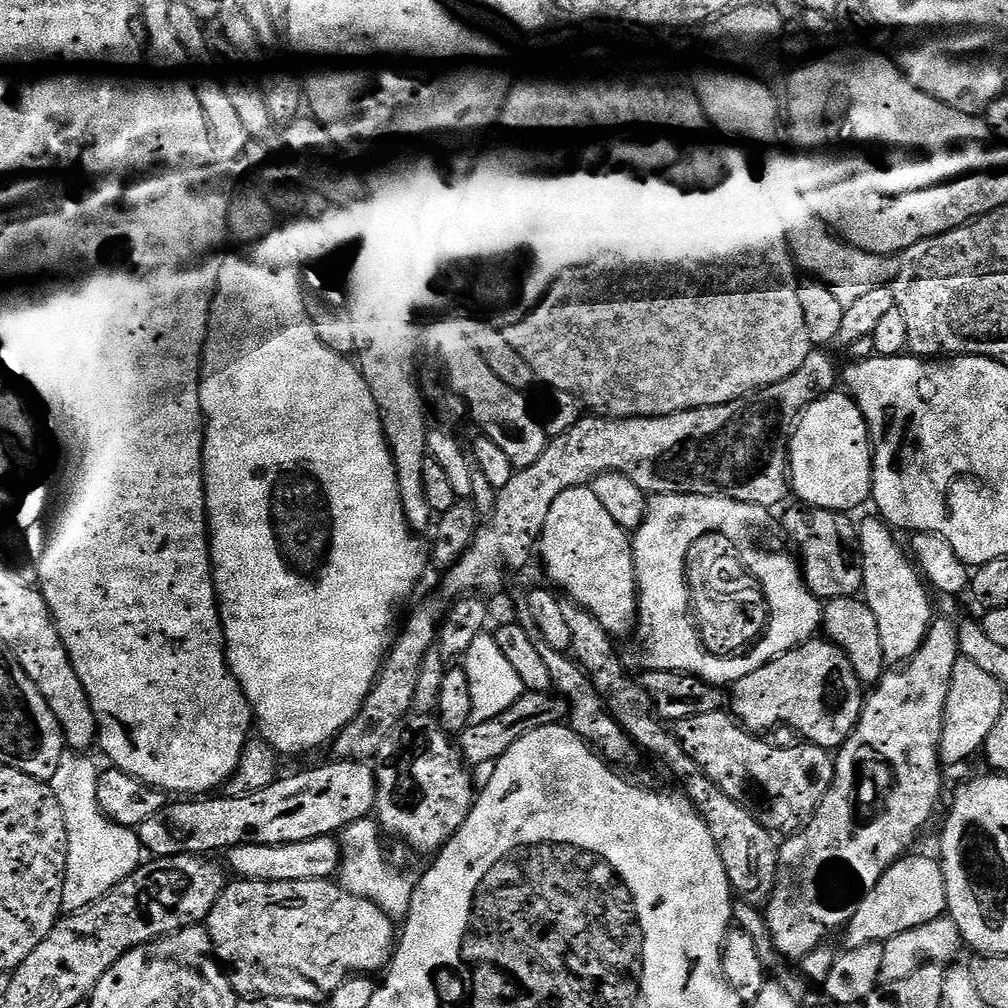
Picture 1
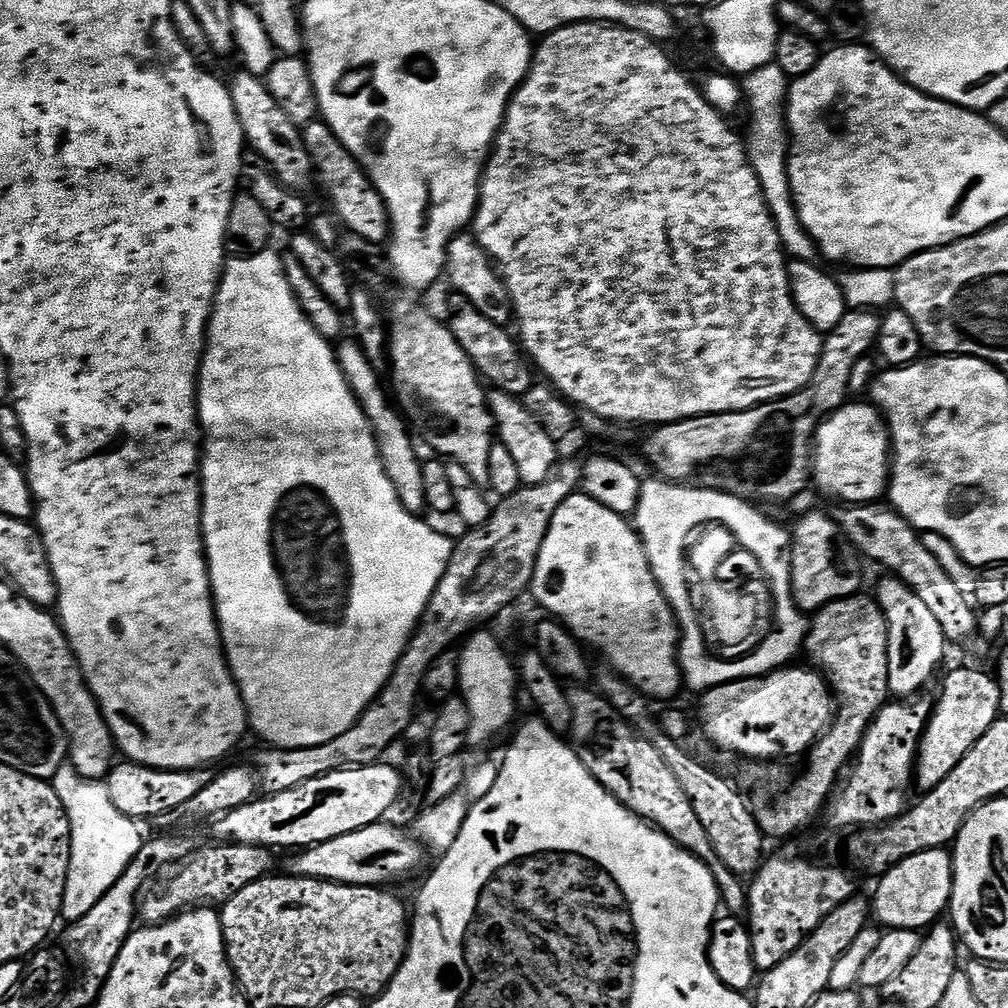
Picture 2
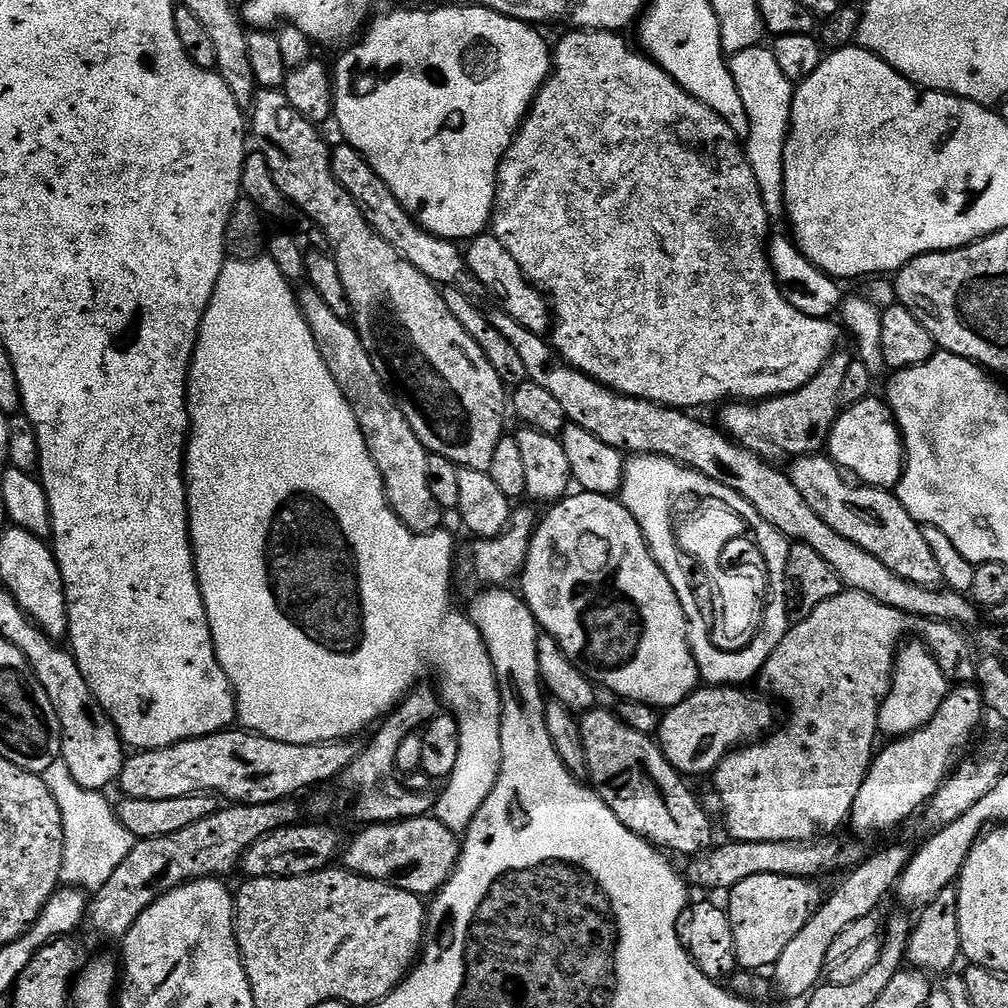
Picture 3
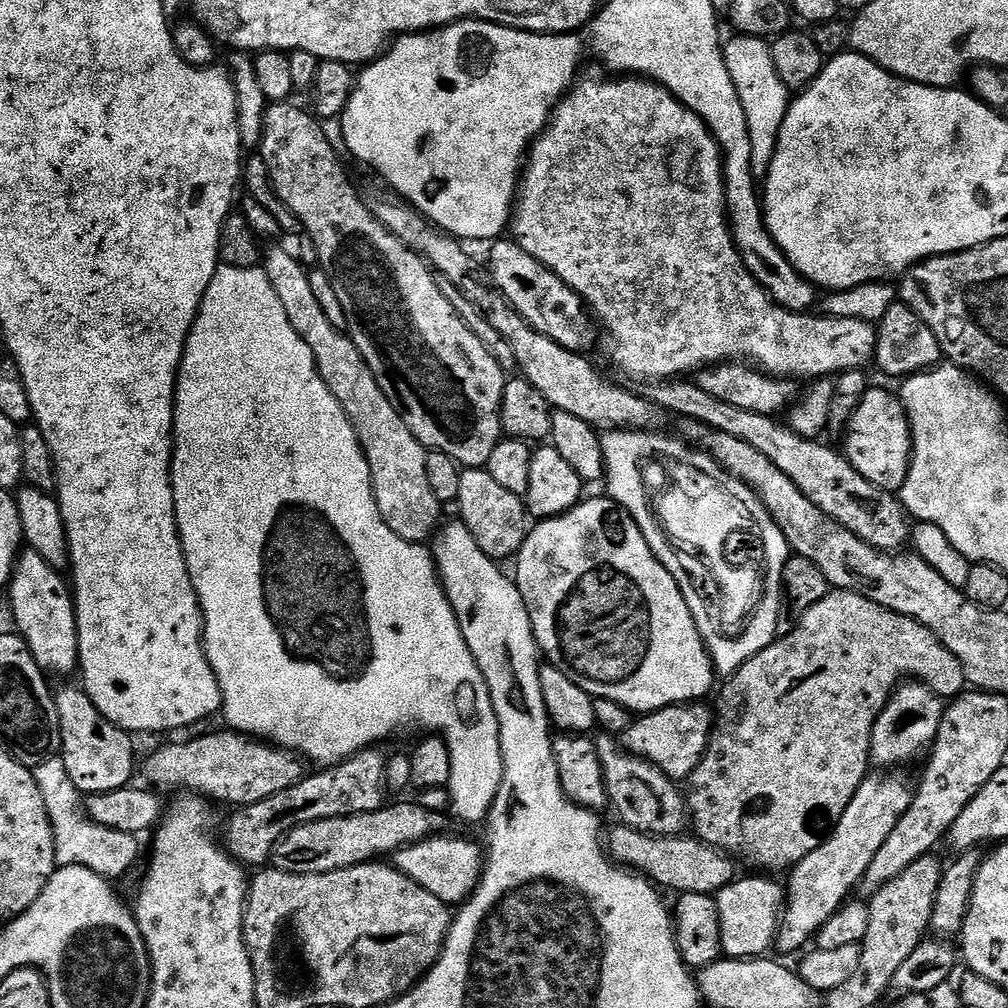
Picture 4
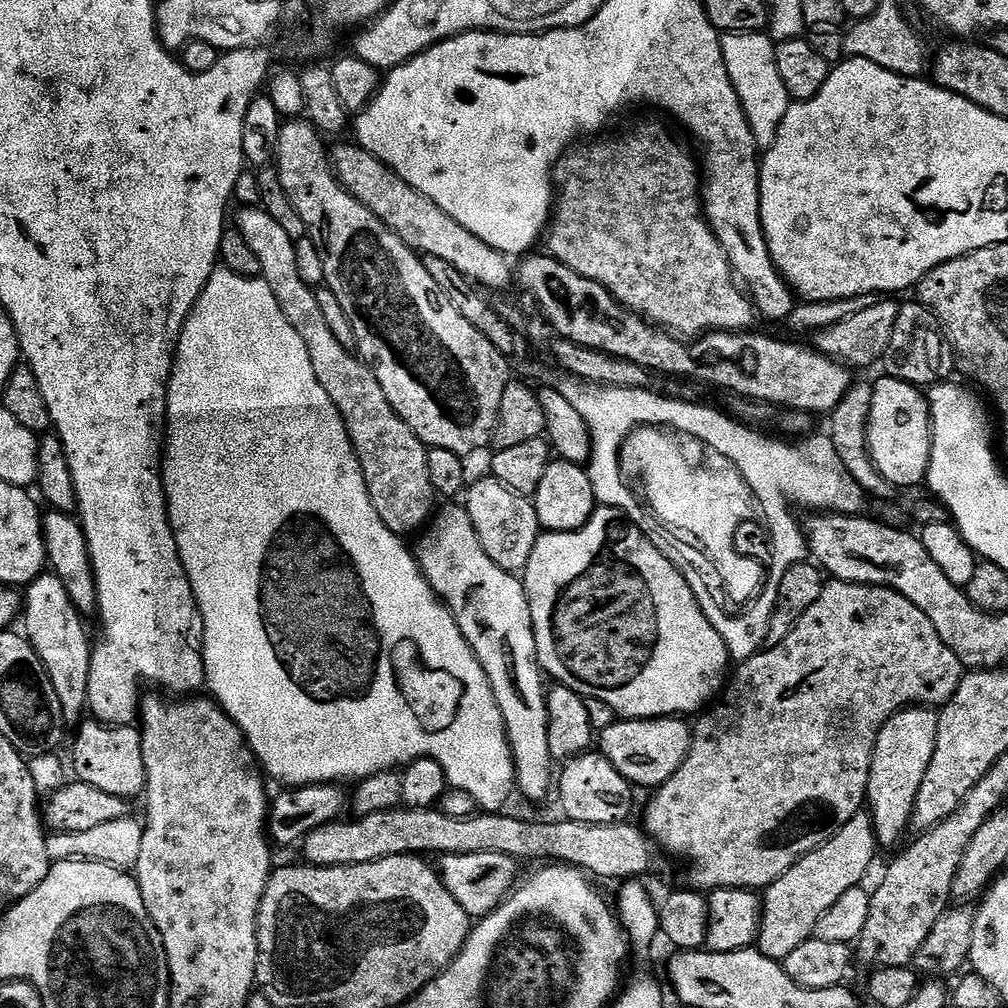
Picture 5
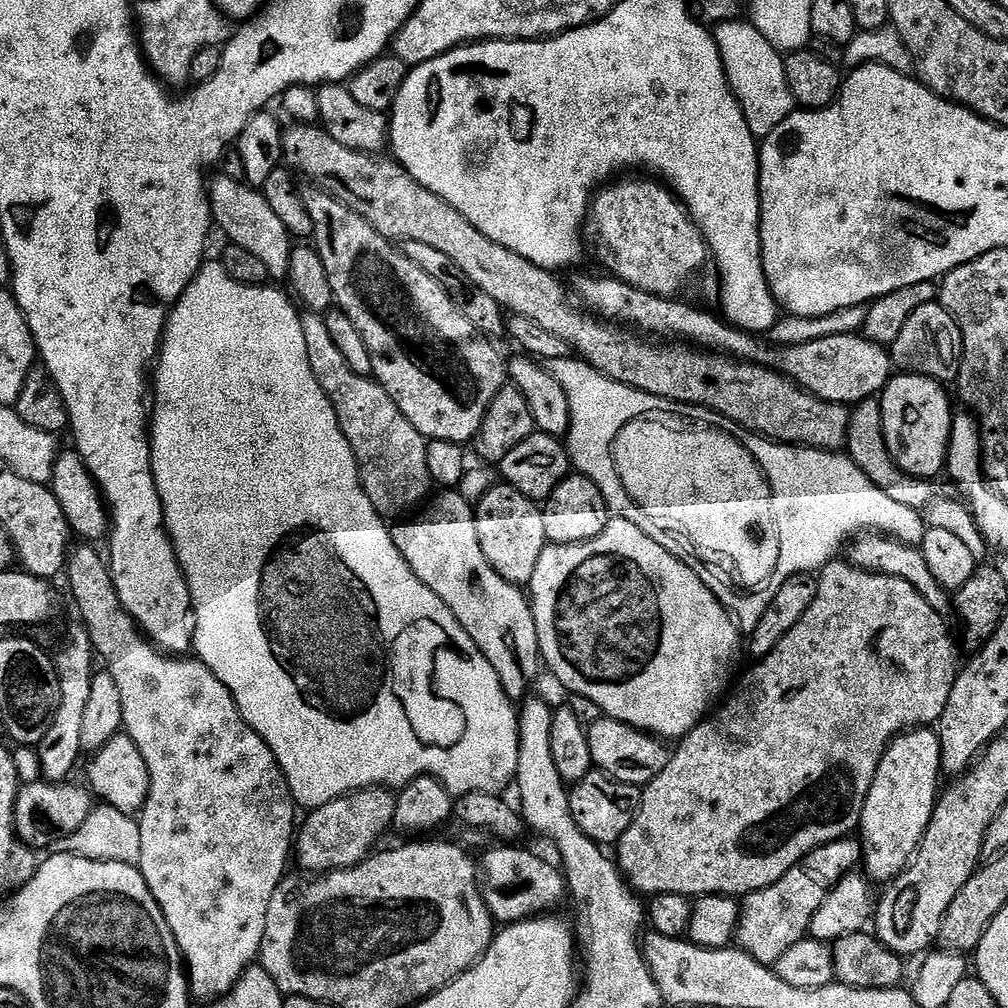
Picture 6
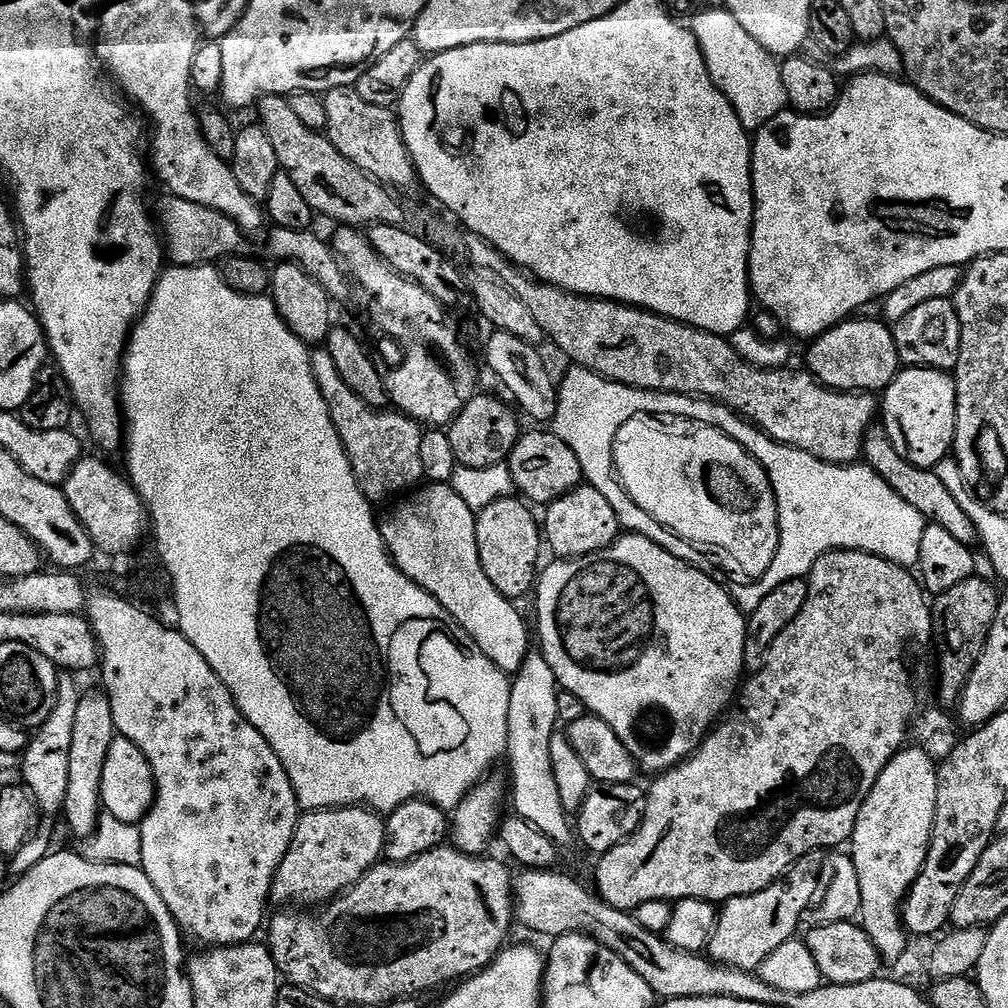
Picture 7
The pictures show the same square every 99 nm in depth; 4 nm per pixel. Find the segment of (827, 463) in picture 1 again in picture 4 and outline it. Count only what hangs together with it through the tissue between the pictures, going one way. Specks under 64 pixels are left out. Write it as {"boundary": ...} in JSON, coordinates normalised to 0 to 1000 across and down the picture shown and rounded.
{"boundary":[[[862,384],[854,401],[839,422],[841,457],[867,482],[889,490],[897,483],[905,461],[905,424],[901,422],[901,409],[888,388]]]}

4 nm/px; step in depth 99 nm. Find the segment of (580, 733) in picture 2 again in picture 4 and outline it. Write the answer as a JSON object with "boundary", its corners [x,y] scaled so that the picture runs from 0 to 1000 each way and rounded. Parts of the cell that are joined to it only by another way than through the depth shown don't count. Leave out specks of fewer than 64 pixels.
{"boundary":[[[595,728],[590,731],[590,736],[606,801],[611,801],[614,813],[618,816],[646,829],[673,829],[684,820],[681,790],[672,775],[666,774],[645,755],[624,746],[610,730]]]}

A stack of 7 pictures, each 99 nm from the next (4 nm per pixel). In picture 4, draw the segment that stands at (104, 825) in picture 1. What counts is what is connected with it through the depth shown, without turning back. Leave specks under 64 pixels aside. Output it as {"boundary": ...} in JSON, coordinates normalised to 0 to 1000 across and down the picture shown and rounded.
{"boundary":[[[63,753],[42,755],[41,758],[35,759],[34,769],[38,784],[42,784],[42,792],[48,801],[48,811],[54,823],[57,858],[61,861],[85,859],[85,863],[93,863],[93,867],[108,871],[125,868],[139,845],[138,839],[135,838],[136,830],[109,823],[86,810],[81,797],[81,787],[73,780],[73,776],[69,776],[69,768],[65,768]]]}

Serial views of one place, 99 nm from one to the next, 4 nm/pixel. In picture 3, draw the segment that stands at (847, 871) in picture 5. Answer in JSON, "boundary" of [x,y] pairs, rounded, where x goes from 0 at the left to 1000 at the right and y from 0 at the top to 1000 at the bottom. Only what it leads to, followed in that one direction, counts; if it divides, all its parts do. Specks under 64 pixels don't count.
{"boundary":[[[945,682],[919,720],[902,730],[886,733],[874,746],[872,743],[851,784],[851,792],[847,792],[843,821],[865,829],[868,825],[881,825],[899,816],[909,805],[912,807],[940,773],[949,757],[948,749],[967,728],[976,706],[978,699],[971,682]]]}

